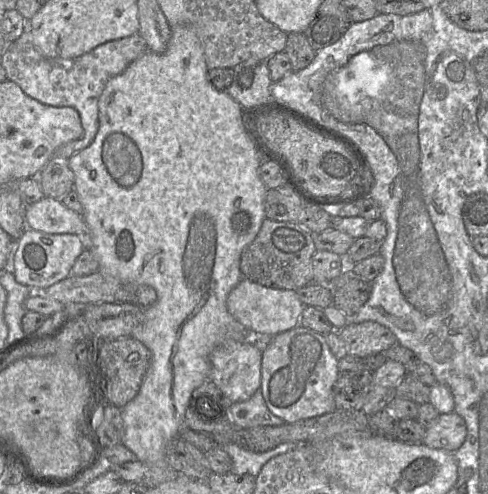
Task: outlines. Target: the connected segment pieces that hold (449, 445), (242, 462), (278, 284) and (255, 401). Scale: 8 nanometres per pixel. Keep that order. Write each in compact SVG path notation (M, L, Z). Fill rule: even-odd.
M457 413L439 414L436 420L426 427L422 444L453 453L461 447L466 434L465 421Z
M229 443L222 447L232 459L230 473L238 475L250 474L256 477L268 460L290 451L295 445L297 444L282 443L264 452L250 451L234 443Z
M265 218L255 239L240 257L242 278L269 288L298 290L313 281L313 255L317 251L313 234L299 222L278 222Z
M260 388L248 400L230 403L227 414L236 428L280 426L285 423L268 409Z

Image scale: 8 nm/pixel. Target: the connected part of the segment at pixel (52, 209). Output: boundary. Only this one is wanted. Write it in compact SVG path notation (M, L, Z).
M45 196L27 206L29 228L50 234L76 234L87 236L88 227L84 218L66 207L61 199Z

